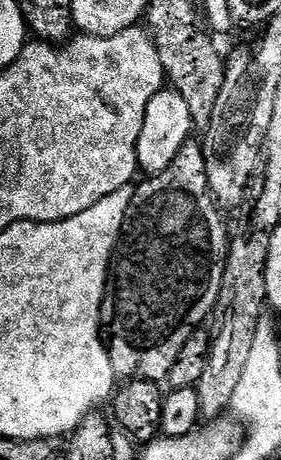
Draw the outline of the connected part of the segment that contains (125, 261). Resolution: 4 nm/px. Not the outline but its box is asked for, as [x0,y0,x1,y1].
[101,139,231,382]

